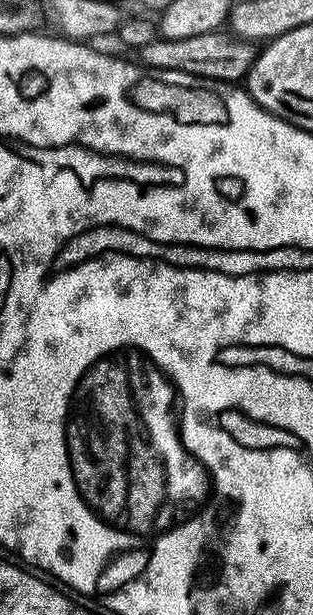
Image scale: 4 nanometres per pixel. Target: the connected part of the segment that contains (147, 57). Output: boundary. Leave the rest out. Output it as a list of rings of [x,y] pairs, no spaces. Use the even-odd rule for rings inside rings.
[[[221,29],[204,32],[200,36],[188,36],[184,40],[156,37],[150,44],[136,50],[136,58],[141,65],[157,70],[179,70],[197,78],[211,78],[214,82],[237,83],[245,79],[256,57],[255,43],[235,38]]]

